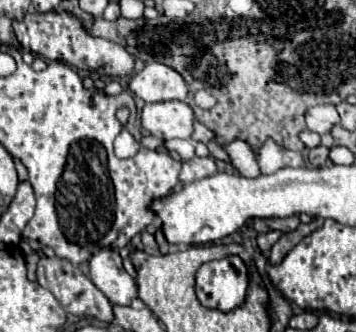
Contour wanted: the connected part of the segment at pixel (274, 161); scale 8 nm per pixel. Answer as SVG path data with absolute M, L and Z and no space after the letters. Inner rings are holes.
M267 139L263 143L263 147L259 149L259 155L257 155L257 161L259 161L261 173L265 173L265 175L275 173L277 169L283 169L283 167L303 167L301 153L283 149L273 139Z

